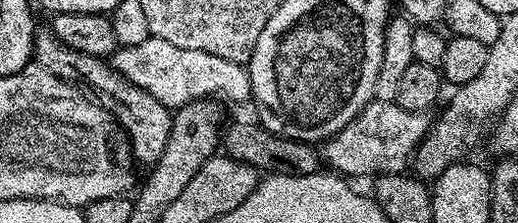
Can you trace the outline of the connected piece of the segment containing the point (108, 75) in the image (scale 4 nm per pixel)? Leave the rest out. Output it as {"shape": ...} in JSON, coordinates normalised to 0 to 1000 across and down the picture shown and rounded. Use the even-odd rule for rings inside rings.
{"shape":[[[79,148],[69,161],[68,265],[73,287],[100,291],[112,323],[135,318],[141,336],[158,336],[183,404],[197,408],[210,439],[208,475],[222,502],[222,534],[232,583],[249,587],[247,619],[253,628],[253,691],[259,717],[266,735],[301,731],[305,704],[315,686],[315,650],[322,641],[322,614],[330,596],[334,520],[328,484],[299,453],[299,435],[292,435],[292,417],[284,417],[276,399],[268,399],[268,381],[253,381],[253,363],[245,363],[245,345],[237,345],[220,309],[216,278],[129,220],[100,148],[87,148],[87,157]]]}

